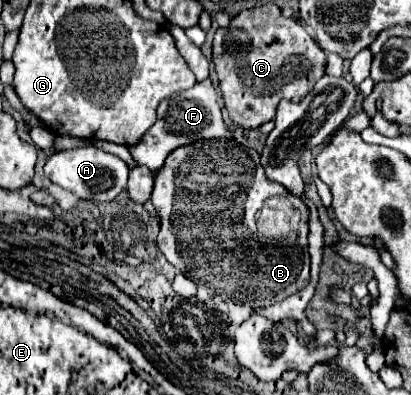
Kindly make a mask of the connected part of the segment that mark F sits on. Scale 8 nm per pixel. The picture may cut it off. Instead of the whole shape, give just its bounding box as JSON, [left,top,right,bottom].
[129,78,231,172]

